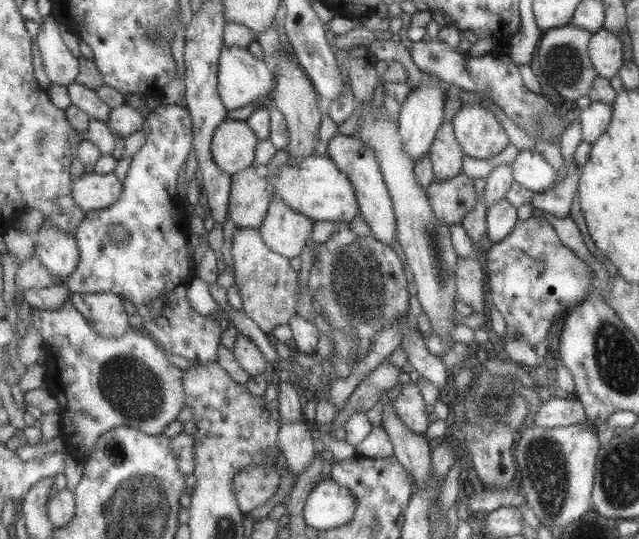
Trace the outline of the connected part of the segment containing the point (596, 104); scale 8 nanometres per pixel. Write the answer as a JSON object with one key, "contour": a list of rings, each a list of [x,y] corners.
{"contour":[[[593,101],[581,110],[579,118],[582,126],[582,139],[594,143],[608,128],[613,116],[613,107],[601,101]]]}

